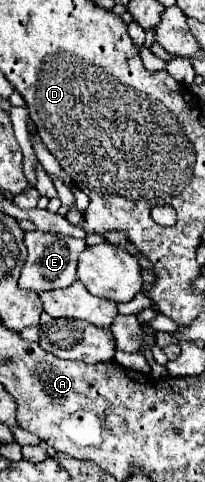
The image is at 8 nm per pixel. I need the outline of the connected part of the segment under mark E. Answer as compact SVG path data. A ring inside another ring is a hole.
M32 230L32 232L24 234L24 244L28 248L28 256L26 256L26 262L24 262L20 278L18 278L20 288L44 292L44 290L54 290L54 288L68 288L70 284L76 282L78 256L86 248L84 240Z

